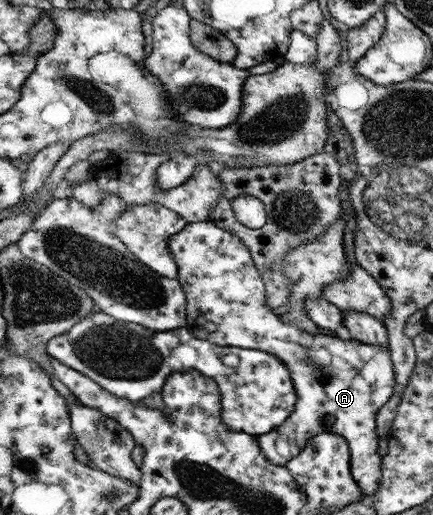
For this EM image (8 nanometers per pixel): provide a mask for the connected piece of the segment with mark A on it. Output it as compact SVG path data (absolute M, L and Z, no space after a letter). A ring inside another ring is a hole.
M211 220L188 223L182 232L168 239L170 251L178 263L178 280L182 283L187 297L188 318L185 327L197 337L209 340L217 346L255 349L269 354L277 353L287 364L297 386L298 400L295 416L283 424L283 428L259 435L263 452L271 462L286 466L294 456L297 456L308 444L309 440L331 433L343 436L350 447L350 467L357 486L369 497L381 486L381 454L377 454L377 432L375 418L377 410L385 404L385 400L393 394L393 384L396 384L393 357L390 351L383 347L365 344L357 339L343 340L335 334L313 334L302 331L295 325L284 323L266 302L265 281L262 279L250 249L242 240L230 234L225 229L218 228Z

